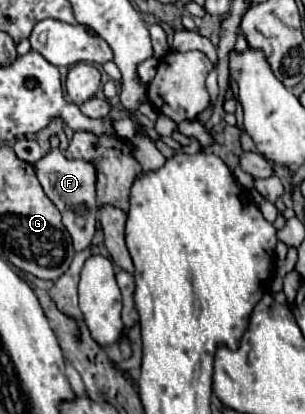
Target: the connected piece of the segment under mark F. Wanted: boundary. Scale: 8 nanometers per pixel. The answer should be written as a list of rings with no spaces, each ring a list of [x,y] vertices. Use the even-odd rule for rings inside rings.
[[[54,136],[50,140],[52,150],[38,160],[36,174],[38,180],[46,192],[46,196],[56,204],[56,208],[62,214],[62,224],[72,236],[72,244],[76,252],[82,252],[84,248],[90,246],[94,232],[96,232],[96,218],[98,218],[98,208],[96,208],[96,170],[90,162],[84,160],[68,160],[64,154],[58,150],[58,138]]]

